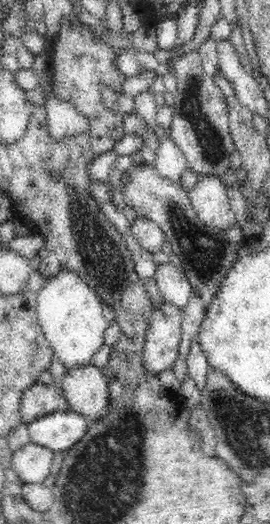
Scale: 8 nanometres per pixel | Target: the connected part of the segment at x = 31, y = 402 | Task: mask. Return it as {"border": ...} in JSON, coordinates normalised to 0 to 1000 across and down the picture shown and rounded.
{"border":[[[207,727],[170,735],[144,729],[111,737],[78,758],[78,798],[107,809],[141,794],[159,794],[207,782],[256,782],[252,767],[230,754],[226,737]]]}

